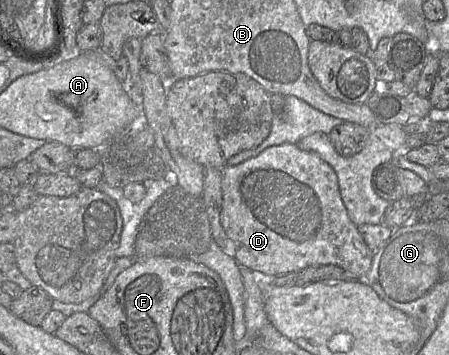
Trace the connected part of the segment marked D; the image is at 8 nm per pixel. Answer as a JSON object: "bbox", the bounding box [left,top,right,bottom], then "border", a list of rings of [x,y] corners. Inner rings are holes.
{"bbox":[221,143,374,280],"border":[[[284,143],[270,146],[256,157],[252,157],[235,166],[222,169],[222,213],[221,224],[230,239],[230,253],[242,267],[259,271],[267,276],[278,276],[300,271],[308,267],[335,265],[344,269],[353,279],[364,280],[372,266],[374,251],[366,244],[358,231],[358,226],[350,219],[339,191],[338,178],[333,168],[316,153],[300,150],[296,144]]]}

